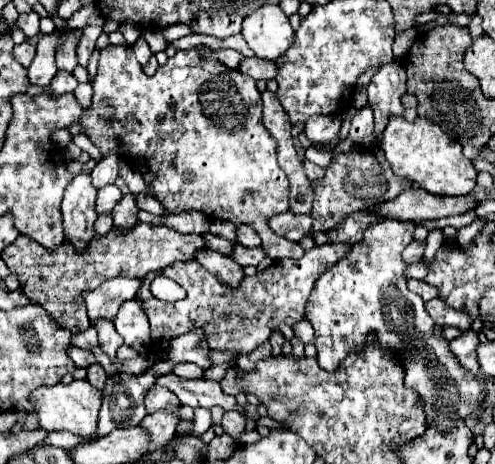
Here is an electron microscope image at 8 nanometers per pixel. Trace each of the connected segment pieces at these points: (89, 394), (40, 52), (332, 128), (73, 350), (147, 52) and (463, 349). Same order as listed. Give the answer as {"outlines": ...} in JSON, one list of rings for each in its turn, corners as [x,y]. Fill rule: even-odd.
{"outlines":[[[[73,380],[71,384],[45,386],[31,394],[31,402],[35,406],[35,414],[39,416],[39,426],[47,432],[51,430],[69,430],[77,436],[91,438],[97,430],[97,416],[101,408],[101,392],[93,388],[87,380]]],[[[55,28],[53,34],[45,34],[39,38],[37,42],[37,56],[33,58],[31,66],[29,66],[29,80],[31,84],[43,86],[47,88],[49,82],[53,80],[57,66],[55,66],[55,50],[57,50],[57,42],[59,42],[61,32]]],[[[313,116],[305,122],[305,134],[313,144],[331,142],[337,138],[341,128],[339,116]]],[[[71,346],[67,352],[77,368],[89,368],[91,364],[95,364],[95,356],[89,350],[81,350],[77,346]]],[[[139,38],[139,40],[133,44],[133,52],[135,52],[135,56],[137,56],[137,60],[139,60],[141,66],[143,66],[151,56],[153,56],[149,44],[147,44],[143,38]]],[[[465,332],[463,336],[451,340],[449,348],[459,360],[463,368],[467,368],[471,374],[479,374],[479,362],[477,362],[476,348],[479,344],[479,332]]]]}

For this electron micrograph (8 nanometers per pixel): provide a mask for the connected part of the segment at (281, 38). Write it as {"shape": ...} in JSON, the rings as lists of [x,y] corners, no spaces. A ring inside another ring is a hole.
{"shape":[[[261,6],[243,20],[243,38],[257,58],[277,60],[293,44],[293,28],[279,6]]]}

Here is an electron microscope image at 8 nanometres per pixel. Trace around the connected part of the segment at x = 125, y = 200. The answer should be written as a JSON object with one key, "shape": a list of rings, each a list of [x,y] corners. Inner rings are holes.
{"shape":[[[127,194],[121,198],[121,202],[113,210],[113,228],[115,230],[131,230],[137,226],[137,206],[135,206],[135,196]]]}

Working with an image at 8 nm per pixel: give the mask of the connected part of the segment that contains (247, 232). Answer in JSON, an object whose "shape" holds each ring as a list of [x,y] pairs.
{"shape":[[[239,224],[235,232],[237,232],[237,238],[235,238],[237,244],[241,244],[241,246],[245,246],[245,248],[261,246],[261,238],[257,236],[257,232],[255,232],[251,226],[247,226],[247,224]]]}

